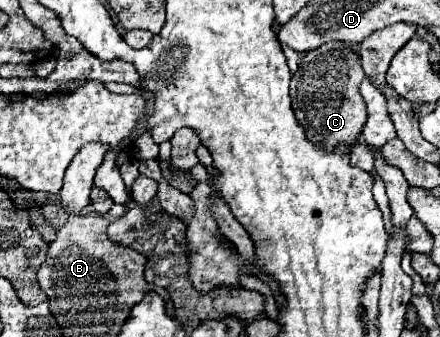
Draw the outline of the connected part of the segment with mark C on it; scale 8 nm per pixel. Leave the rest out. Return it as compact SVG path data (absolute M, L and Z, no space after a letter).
M329 43L327 49L323 49L323 45L321 45L319 49L313 49L299 59L299 69L291 77L289 95L293 101L295 117L297 117L299 125L305 129L305 137L311 143L315 143L319 149L333 151L341 143L347 143L347 147L351 149L357 143L359 135L363 133L365 121L367 121L365 101L359 93L359 85L363 79L365 79L365 73L359 63L359 57L353 53L353 49L347 43Z

